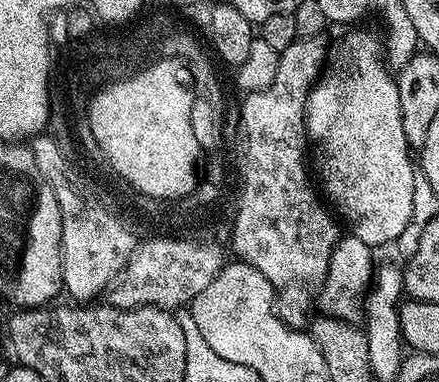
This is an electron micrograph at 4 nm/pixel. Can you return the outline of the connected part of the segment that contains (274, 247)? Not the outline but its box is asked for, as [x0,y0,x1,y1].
[231,35,341,330]

